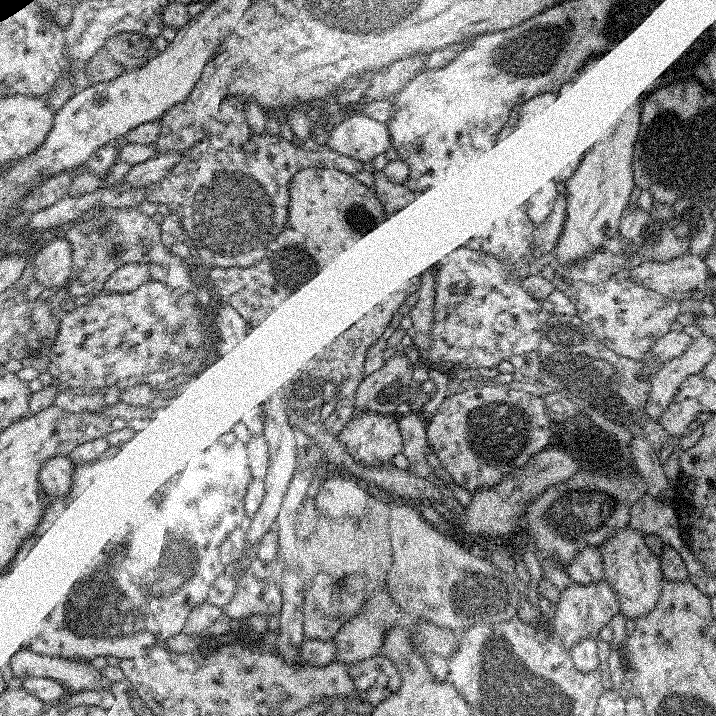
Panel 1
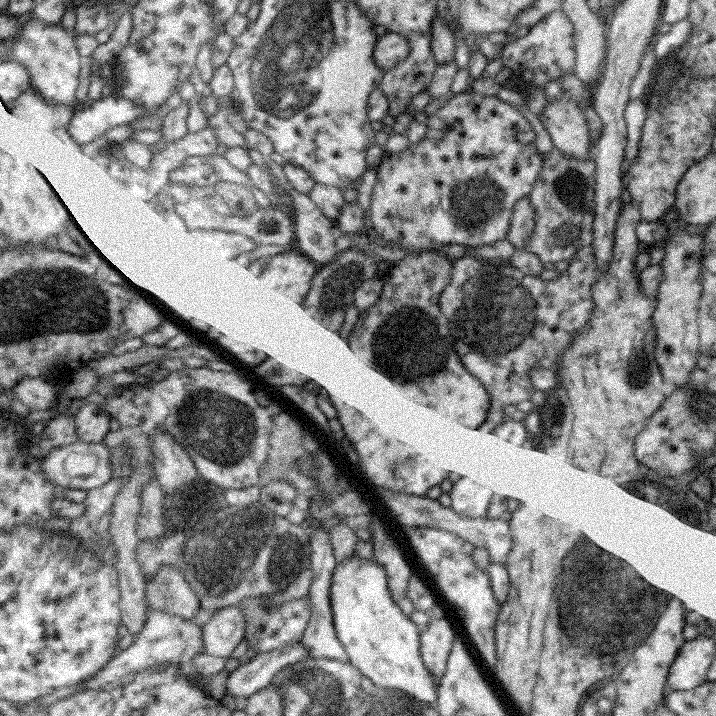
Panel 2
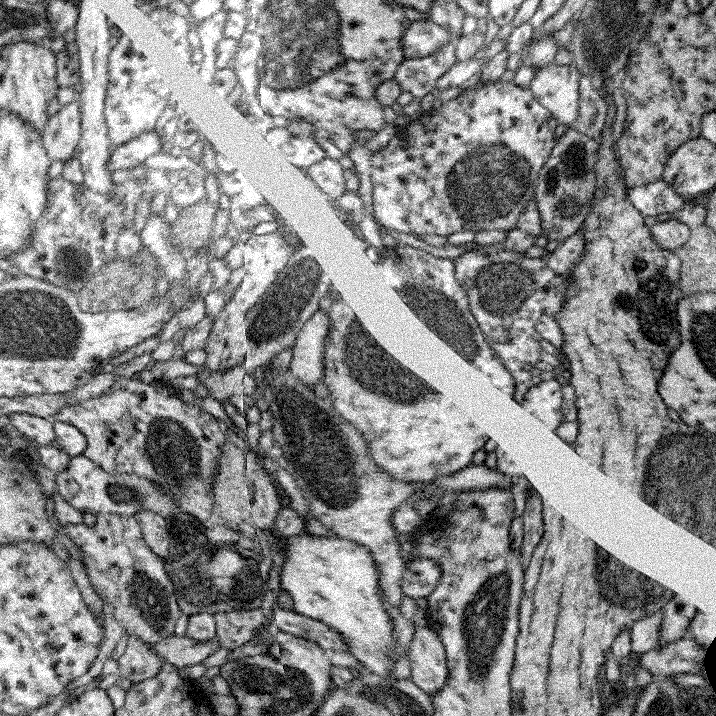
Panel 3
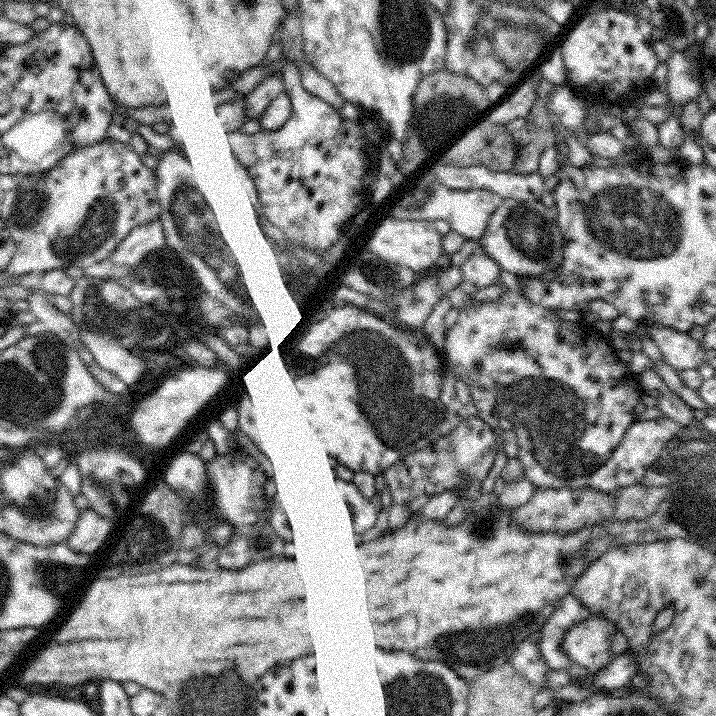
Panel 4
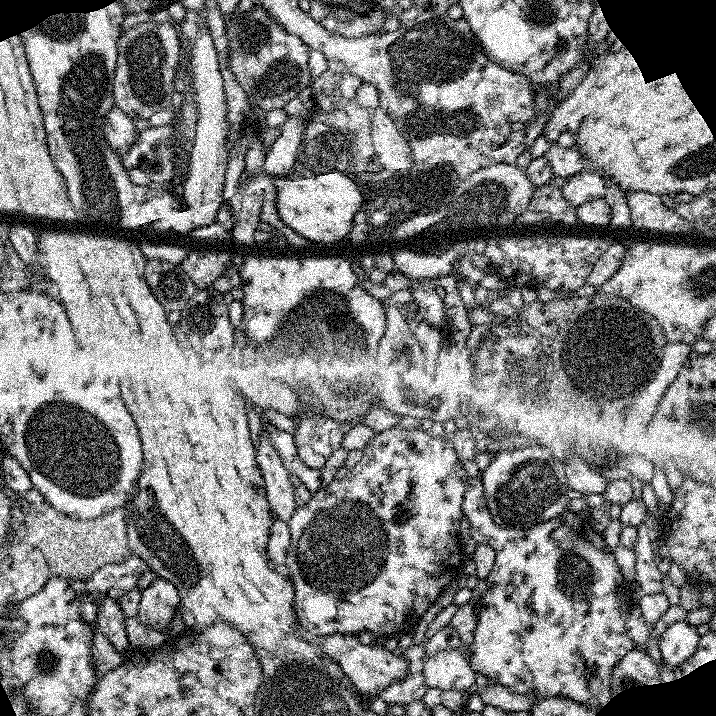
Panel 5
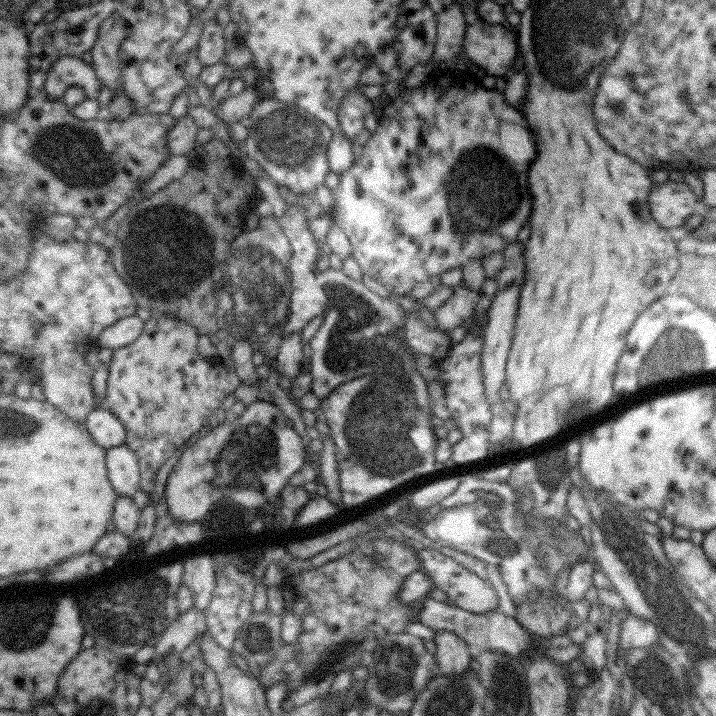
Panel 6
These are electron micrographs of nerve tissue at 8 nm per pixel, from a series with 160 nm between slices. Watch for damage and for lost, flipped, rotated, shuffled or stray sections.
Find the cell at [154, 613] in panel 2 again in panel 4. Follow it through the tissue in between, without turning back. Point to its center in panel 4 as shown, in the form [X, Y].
[104, 347]

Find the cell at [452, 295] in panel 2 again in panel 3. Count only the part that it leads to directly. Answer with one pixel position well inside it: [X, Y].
[509, 294]

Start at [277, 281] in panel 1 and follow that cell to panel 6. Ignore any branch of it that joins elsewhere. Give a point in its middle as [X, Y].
[392, 439]

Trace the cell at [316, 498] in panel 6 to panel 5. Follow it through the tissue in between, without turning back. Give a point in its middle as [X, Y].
[317, 204]

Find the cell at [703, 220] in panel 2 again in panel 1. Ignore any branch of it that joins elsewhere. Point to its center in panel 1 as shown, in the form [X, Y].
[11, 128]

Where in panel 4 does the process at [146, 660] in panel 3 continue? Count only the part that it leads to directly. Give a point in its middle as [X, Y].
[0, 251]

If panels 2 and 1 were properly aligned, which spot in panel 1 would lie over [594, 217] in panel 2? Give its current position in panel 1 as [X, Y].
[107, 216]

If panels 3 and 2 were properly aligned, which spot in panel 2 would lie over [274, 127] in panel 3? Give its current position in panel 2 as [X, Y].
[272, 158]

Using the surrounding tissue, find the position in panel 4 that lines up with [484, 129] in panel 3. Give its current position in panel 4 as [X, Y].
[590, 400]

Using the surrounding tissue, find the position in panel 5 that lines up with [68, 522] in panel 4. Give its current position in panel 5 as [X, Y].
[132, 115]

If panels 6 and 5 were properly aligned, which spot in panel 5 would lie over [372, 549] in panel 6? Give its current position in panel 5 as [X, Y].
[257, 195]

